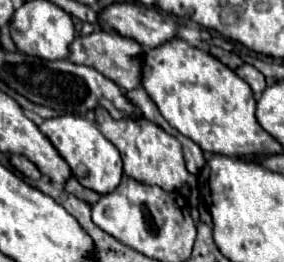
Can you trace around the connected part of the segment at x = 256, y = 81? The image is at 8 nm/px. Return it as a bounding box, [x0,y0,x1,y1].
[235,64,265,98]

